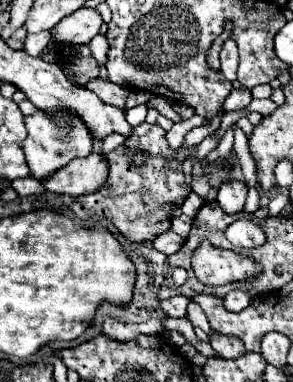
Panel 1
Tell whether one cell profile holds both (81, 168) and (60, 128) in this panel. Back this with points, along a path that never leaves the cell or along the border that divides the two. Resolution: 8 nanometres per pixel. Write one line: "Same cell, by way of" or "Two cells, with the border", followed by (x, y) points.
Two cells, with the border (41, 180), (47, 179), (58, 169), (77, 159)

